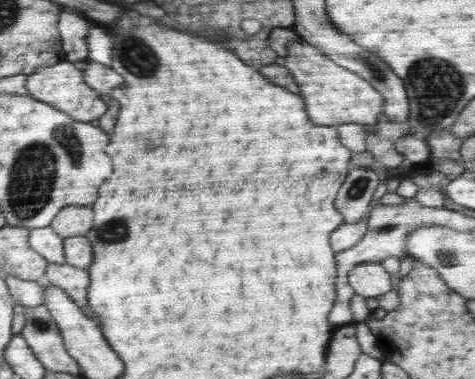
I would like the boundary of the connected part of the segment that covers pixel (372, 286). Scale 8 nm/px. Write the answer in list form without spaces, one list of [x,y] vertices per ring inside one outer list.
[[[361,263],[353,266],[353,270],[349,272],[348,284],[355,295],[373,298],[392,290],[393,276],[381,263]]]

